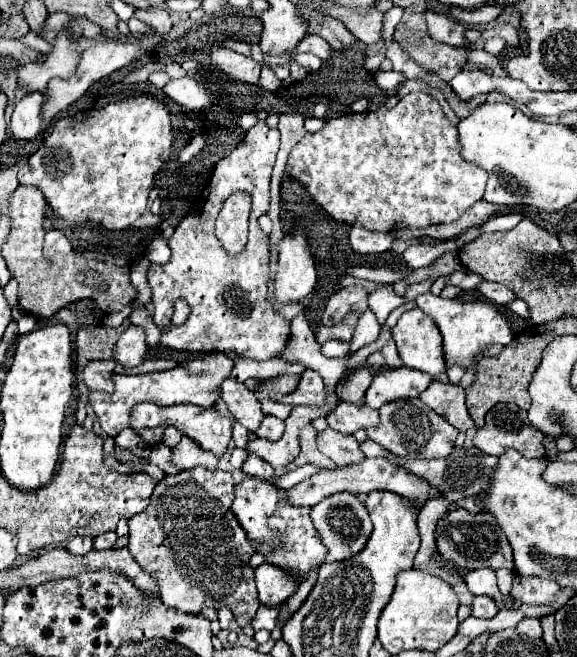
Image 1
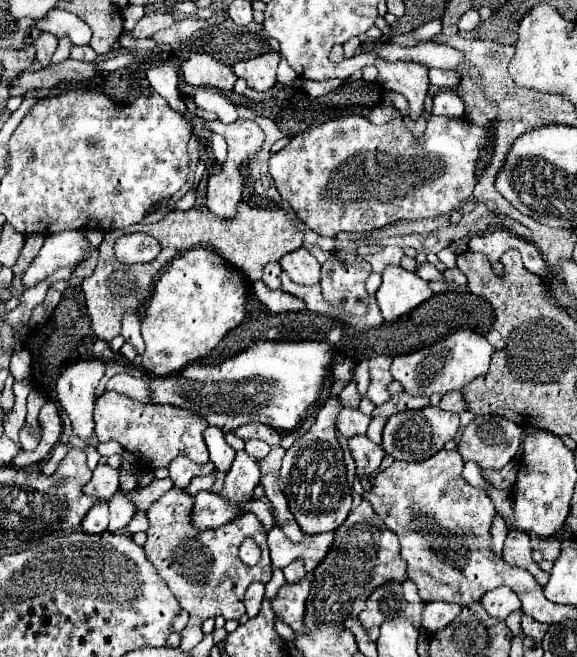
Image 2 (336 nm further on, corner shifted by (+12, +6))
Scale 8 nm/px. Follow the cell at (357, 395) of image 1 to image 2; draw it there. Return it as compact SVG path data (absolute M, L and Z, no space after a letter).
M353 364L351 368L352 378L350 384L348 384L348 386L342 390L342 394L340 394L340 404L346 406L346 408L358 408L358 404L360 404L360 394L358 394L356 379L354 377L355 366L356 365Z

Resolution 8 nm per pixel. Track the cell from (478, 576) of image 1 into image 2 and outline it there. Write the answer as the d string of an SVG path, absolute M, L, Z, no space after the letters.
M502 586L502 588L490 590L490 592L482 598L482 606L486 608L486 612L488 612L492 618L506 620L508 614L520 610L520 600L518 600L516 594L512 594L512 590L508 590L508 588Z

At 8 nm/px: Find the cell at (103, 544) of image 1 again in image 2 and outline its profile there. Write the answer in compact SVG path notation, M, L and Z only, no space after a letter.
M114 494L110 500L110 532L118 532L132 520L136 512L136 504L126 494Z

